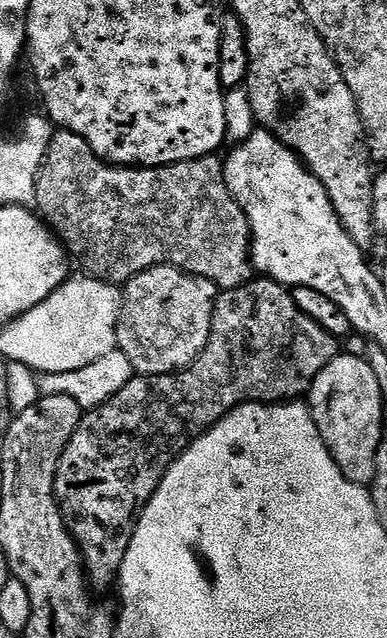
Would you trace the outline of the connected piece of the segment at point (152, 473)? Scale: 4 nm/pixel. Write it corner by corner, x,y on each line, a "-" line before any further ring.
252,278
241,286
220,291
219,297
215,300
209,342
201,355
188,368
184,368
181,372
172,372
169,376
132,375
131,381
121,390
117,390
117,394
110,396
103,404
98,404
97,407
84,411
83,421
77,426
73,438
69,438
69,446
61,454
61,462
57,466
55,500
59,504
69,534
75,539
75,545
79,548
79,555
83,557
83,570
87,574
88,585
98,593
97,591
103,592
110,584
112,587
118,581
121,562
125,562
129,542
133,542
135,521
142,514
143,507
155,498
155,492
158,491
159,485
162,484
167,471
173,466
173,462
198,436
203,436
218,420
225,418
234,408
239,408
243,404
282,404
284,402
295,402
306,397
317,378
317,374
321,374
321,370
325,370
325,366
329,366
329,362
340,355
340,352
340,341
336,337
330,336
317,322
313,322
313,318
301,314
294,295
284,285
279,284
276,280

